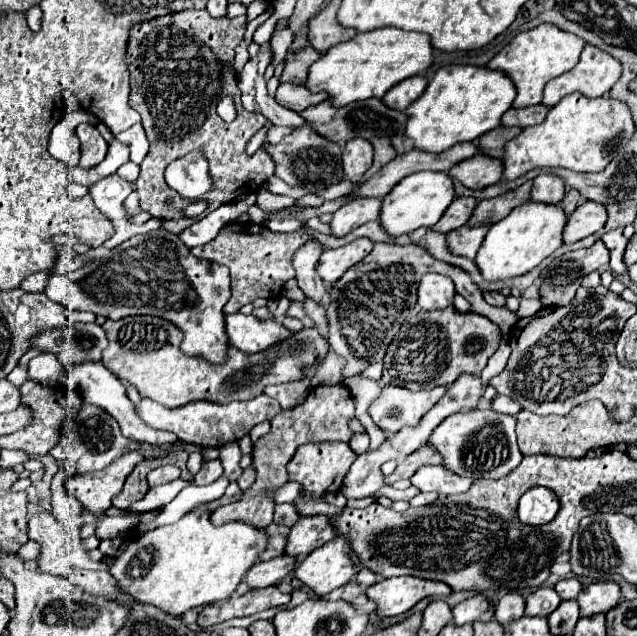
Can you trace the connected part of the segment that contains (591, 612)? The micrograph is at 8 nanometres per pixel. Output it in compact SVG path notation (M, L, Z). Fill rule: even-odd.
M595 582L583 588L577 596L577 602L581 606L581 616L595 616L595 614L605 614L611 608L615 608L621 600L621 590L617 582Z

